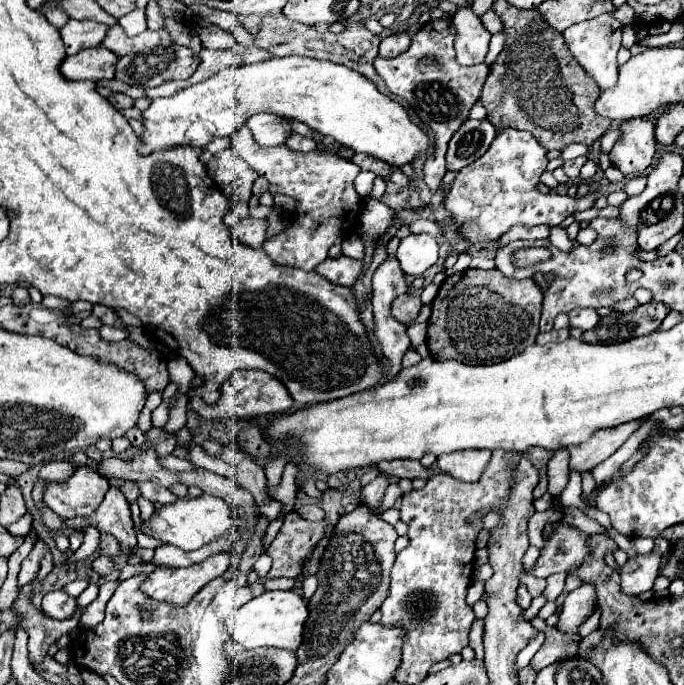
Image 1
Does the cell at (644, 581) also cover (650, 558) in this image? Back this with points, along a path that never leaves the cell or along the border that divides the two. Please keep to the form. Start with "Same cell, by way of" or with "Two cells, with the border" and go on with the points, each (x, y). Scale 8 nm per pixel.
Same cell, by way of (647, 570)

